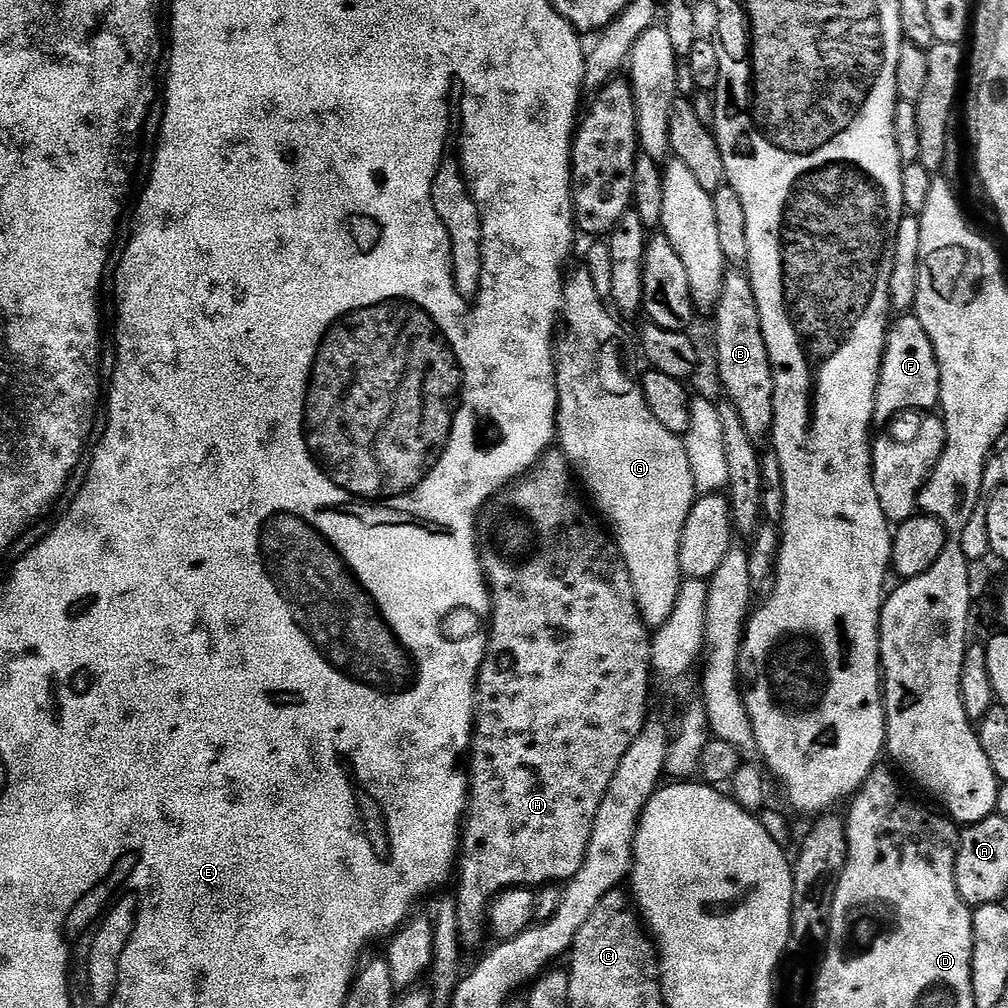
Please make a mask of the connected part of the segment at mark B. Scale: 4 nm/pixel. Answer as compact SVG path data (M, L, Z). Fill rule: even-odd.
M728 270L720 300L714 309L716 316L716 368L724 383L727 403L738 410L742 426L746 426L753 438L767 437L774 422L774 378L772 363L762 338L762 322L758 314L758 302L754 298L751 279L743 271ZM741 272L741 273L740 273Z

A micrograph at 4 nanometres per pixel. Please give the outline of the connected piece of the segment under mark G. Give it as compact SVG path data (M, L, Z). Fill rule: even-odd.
M580 266L573 276L571 273L565 279L562 331L554 344L556 390L560 394L556 407L556 434L559 451L567 458L575 479L584 483L583 491L586 496L588 491L587 499L590 504L592 499L593 504L591 507L606 525L616 549L620 551L634 586L634 598L641 618L649 629L657 630L670 618L675 602L678 601L682 583L682 526L686 526L686 518L698 499L698 493L683 439L670 434L670 430L666 430L666 426L662 426L662 422L650 414L643 387L637 381L636 384L632 381L631 374L620 361L620 348L616 345L616 335L620 332L619 322L598 294L587 266Z

